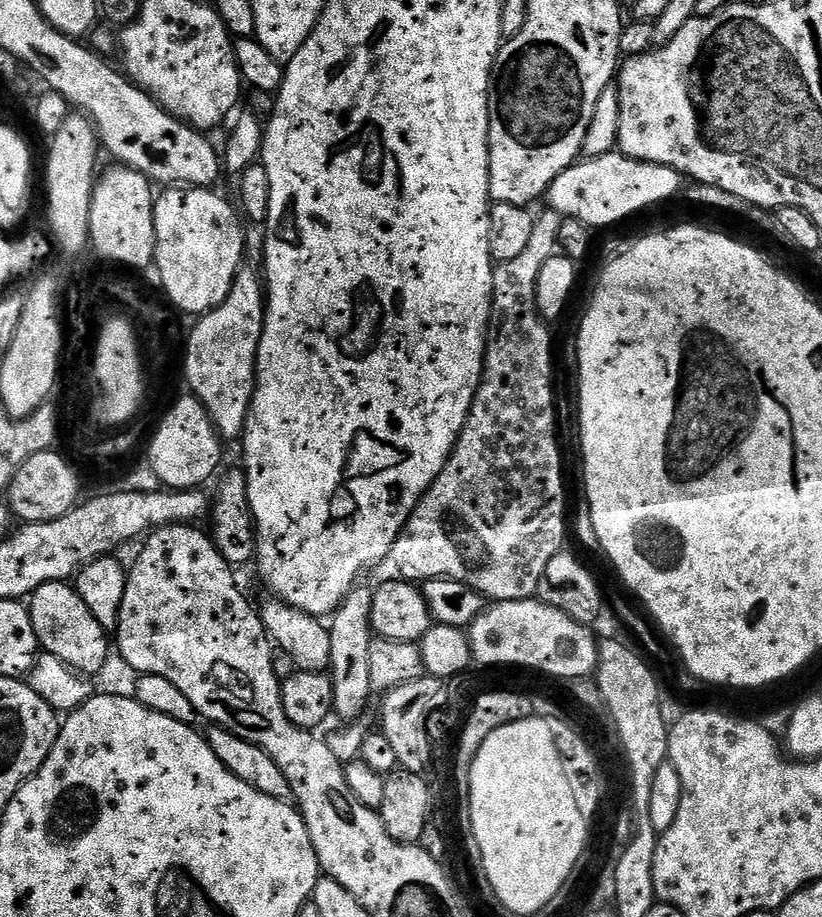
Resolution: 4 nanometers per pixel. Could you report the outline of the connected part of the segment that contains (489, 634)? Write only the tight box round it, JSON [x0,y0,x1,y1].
[466,598,598,682]

